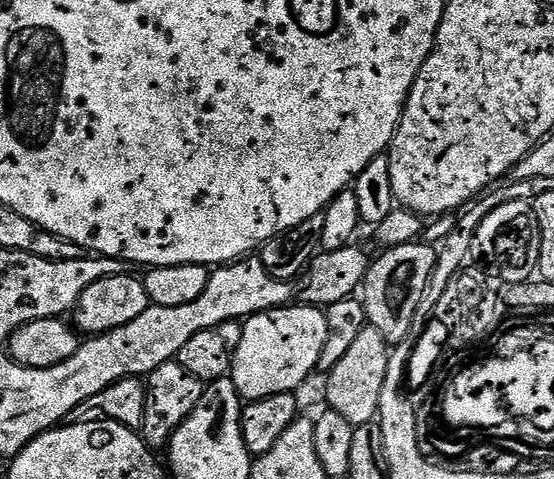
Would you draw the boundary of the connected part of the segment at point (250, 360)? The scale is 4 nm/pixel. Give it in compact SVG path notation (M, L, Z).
M289 303L265 313L253 313L243 326L242 339L232 351L230 376L245 402L261 401L279 393L296 393L299 385L317 372L316 364L328 334L328 314L323 308Z

